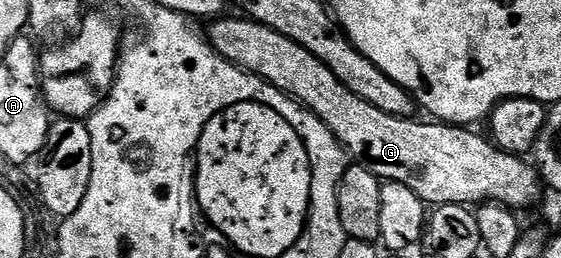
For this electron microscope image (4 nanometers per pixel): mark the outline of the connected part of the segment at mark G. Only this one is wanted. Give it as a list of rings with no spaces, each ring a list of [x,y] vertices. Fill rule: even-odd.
[[[248,16],[241,18],[218,17],[210,21],[207,41],[214,52],[223,56],[233,66],[246,70],[256,78],[269,82],[279,88],[287,97],[295,99],[301,106],[307,107],[319,120],[331,128],[331,132],[341,142],[341,147],[354,163],[366,166],[373,175],[382,180],[407,184],[415,196],[419,196],[430,207],[460,206],[462,204],[501,203],[502,206],[518,208],[517,206],[533,206],[541,198],[543,183],[536,165],[530,164],[524,157],[508,154],[493,145],[488,137],[476,134],[476,129],[452,124],[442,124],[436,120],[417,122],[413,118],[396,118],[387,115],[360,99],[354,92],[344,86],[331,68],[323,61],[316,59],[305,47],[301,47],[295,40],[283,36],[275,28],[267,27],[263,23],[254,22]]]

